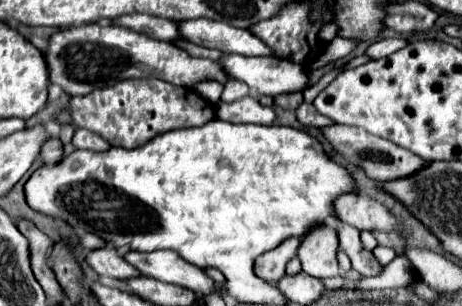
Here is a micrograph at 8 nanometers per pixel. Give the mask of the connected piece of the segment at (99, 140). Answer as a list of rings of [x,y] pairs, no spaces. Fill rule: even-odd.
[[[81,127],[75,129],[75,135],[73,135],[71,143],[75,145],[75,149],[93,149],[93,151],[109,149],[109,143],[103,141],[103,137],[91,133],[89,129],[81,129]]]

